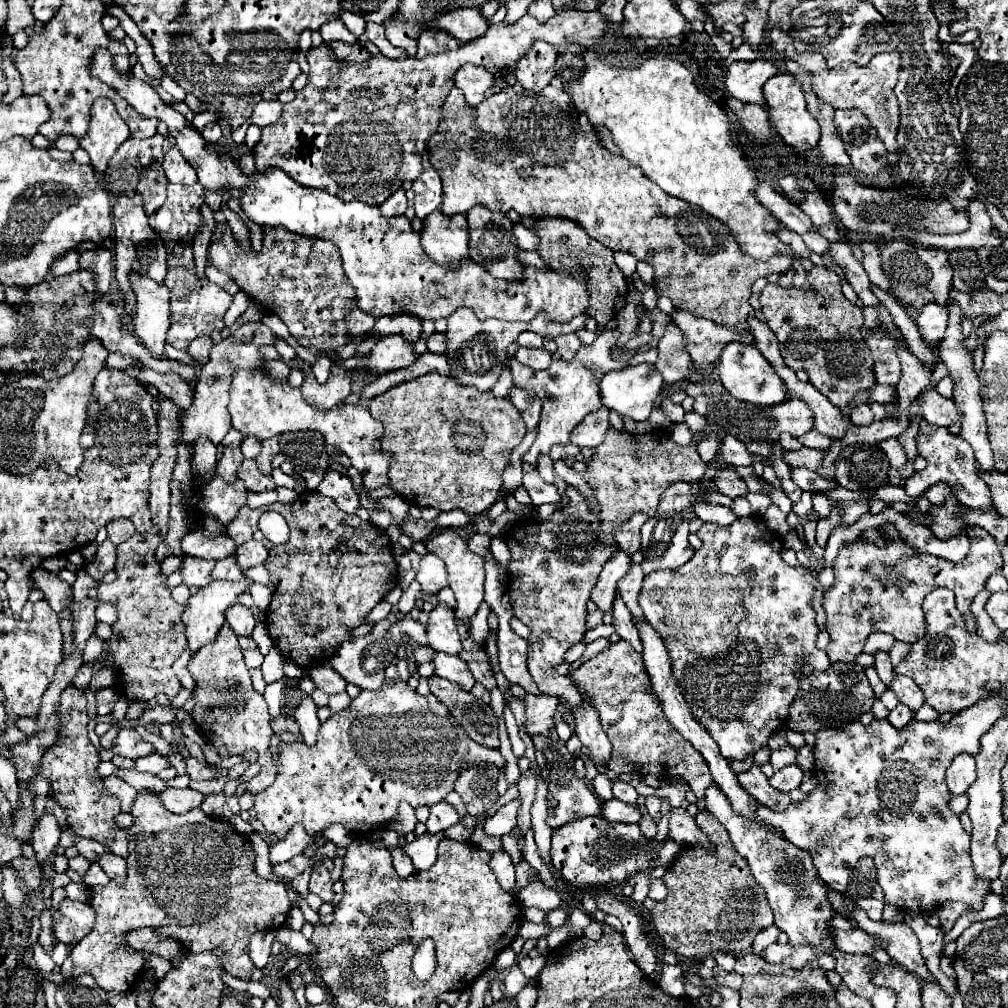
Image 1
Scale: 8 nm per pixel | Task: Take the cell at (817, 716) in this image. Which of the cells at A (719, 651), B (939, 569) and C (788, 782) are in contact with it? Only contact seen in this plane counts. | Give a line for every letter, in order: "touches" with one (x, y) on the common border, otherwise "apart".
A: touches (793, 700)
B: touches (843, 661)
C: apart

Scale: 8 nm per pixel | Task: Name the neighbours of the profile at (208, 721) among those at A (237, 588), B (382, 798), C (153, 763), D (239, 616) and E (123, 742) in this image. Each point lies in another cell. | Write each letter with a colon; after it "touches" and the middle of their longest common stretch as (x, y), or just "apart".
A: touches (210, 642)
B: touches (270, 785)
C: apart
D: touches (231, 629)
E: apart

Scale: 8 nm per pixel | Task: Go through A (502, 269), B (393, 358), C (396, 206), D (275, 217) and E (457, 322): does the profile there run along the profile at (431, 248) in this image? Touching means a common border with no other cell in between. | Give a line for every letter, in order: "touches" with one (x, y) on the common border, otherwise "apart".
A: touches (468, 235)
B: apart
C: apart
D: touches (434, 259)
E: apart

